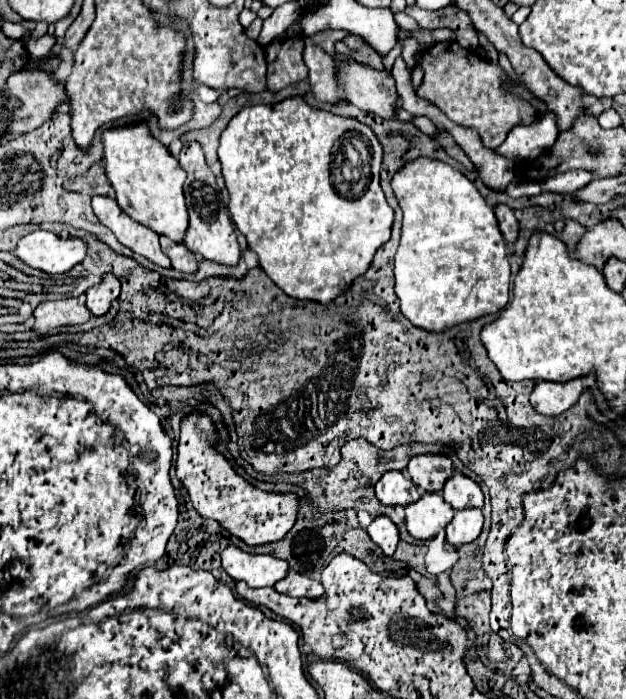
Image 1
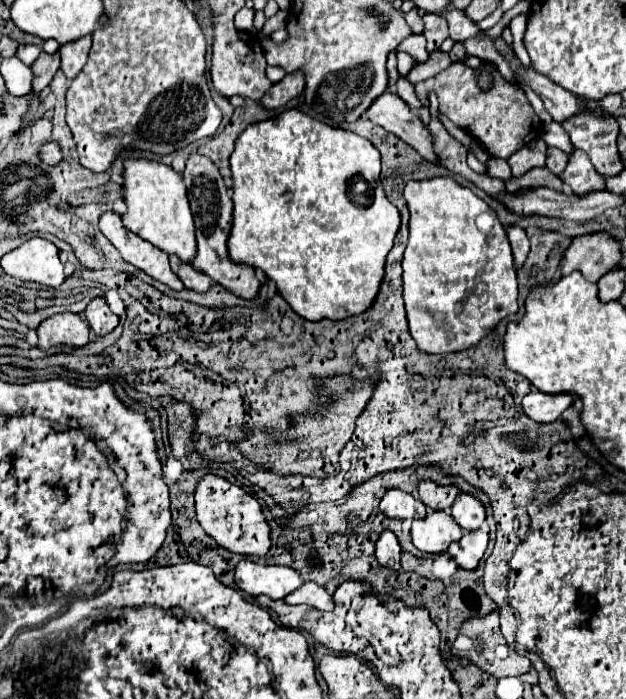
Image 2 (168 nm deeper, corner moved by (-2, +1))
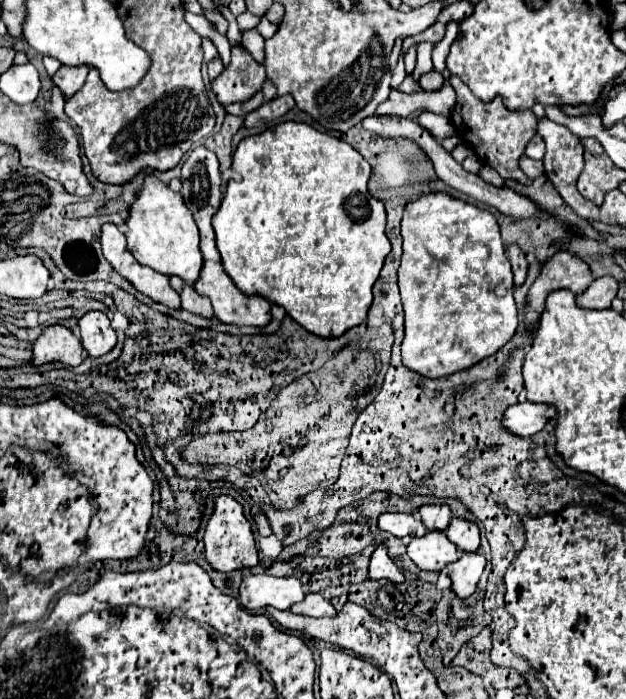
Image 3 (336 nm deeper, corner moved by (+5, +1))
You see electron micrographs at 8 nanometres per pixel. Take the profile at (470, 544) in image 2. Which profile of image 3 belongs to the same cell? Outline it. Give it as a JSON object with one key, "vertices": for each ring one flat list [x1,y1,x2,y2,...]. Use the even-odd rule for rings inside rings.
{"vertices":[[479,551,463,553,459,561,447,567,447,575,453,581,451,589,459,595,459,599,467,599,469,595,475,593,483,569,485,569,485,557]]}

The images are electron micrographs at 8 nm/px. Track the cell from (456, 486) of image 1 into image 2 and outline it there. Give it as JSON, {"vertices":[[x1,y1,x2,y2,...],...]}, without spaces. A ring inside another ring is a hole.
{"vertices":[[460,493,456,497,456,501,450,507,450,513,454,517,454,521,464,529,464,531,472,531,478,529,484,523,484,505,480,503,480,499,476,499,470,493]]}

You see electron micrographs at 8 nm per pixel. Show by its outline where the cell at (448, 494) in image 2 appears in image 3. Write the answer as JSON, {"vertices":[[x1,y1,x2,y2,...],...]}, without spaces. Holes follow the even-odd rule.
{"vertices":[[423,505,419,509,419,515,427,531,445,531,453,517,447,505]]}

